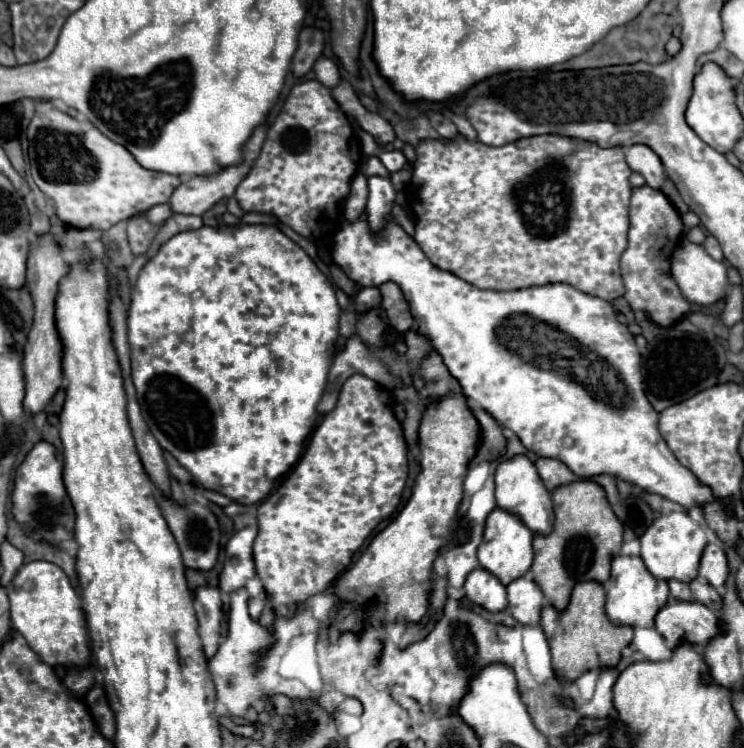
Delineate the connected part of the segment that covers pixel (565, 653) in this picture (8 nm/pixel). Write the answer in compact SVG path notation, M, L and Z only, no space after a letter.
M597 582L577 584L565 612L545 606L541 612L541 628L551 648L553 668L561 672L565 682L573 682L593 668L615 668L621 658L621 650L633 640L633 628L613 626L609 622L605 614L605 590Z

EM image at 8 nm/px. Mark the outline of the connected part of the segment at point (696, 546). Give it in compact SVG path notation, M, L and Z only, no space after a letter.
M701 509L688 513L669 512L665 516L659 516L641 536L641 558L655 578L681 580L689 584L697 578L699 560L705 544L716 539L717 536L708 528Z

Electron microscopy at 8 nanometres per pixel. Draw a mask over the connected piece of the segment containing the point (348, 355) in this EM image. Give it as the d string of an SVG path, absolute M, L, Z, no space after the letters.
M351 336L347 340L345 350L335 356L335 362L329 370L329 382L327 382L327 388L321 396L321 402L317 406L317 410L321 414L331 412L335 408L343 382L353 374L363 374L363 376L367 376L367 378L371 378L387 388L401 384L401 380L391 376L387 372L387 368L367 350L367 346L359 340L359 336Z

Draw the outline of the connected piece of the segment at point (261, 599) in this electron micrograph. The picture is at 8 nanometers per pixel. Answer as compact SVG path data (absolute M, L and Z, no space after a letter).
M259 592L257 596L249 598L249 614L251 614L253 620L259 618L259 614L261 614L261 610L263 610L265 602L267 602L267 594L265 594L265 592Z

